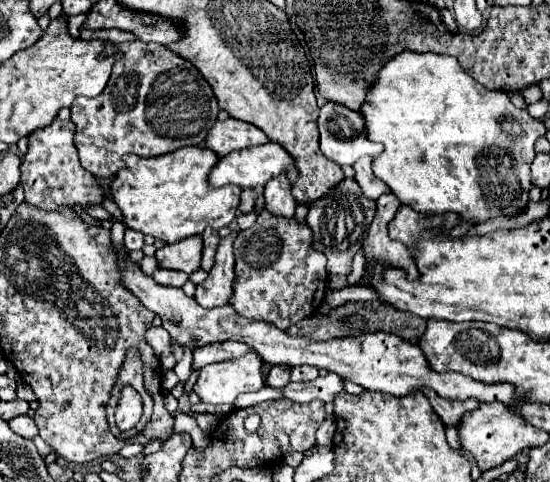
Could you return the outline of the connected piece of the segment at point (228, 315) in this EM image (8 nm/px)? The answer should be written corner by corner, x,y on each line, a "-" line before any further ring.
119,257
119,265
121,265
123,285
135,297
139,297
139,301
147,309
151,309
153,313
157,313
163,319
163,327
169,331
171,339
177,341
181,347
195,349
195,347
205,347
209,343
217,343
217,341
221,343
221,341
233,339
233,341
243,341
243,343
251,345
261,355
261,359
269,365
289,365
289,367
311,365
317,369
327,369
369,391
381,391
381,393
403,397
419,387
429,387
447,399
475,397
481,403
491,403
495,399
501,403
507,403
507,405
517,403
511,397
513,387
509,383
485,385
485,383
473,381
471,377
465,377
459,373
435,373
433,369
427,367
423,351
417,345
409,345
407,341
399,339
397,335
387,335
387,333
377,331
377,333
367,333
367,335
359,335
359,337
343,337
343,339
329,339
329,341
311,341
311,339
301,339
301,337
289,337
271,323
251,321
247,317
241,317
231,305
203,309
199,303
195,303
193,297
187,297
181,289
161,287
131,261
123,261

